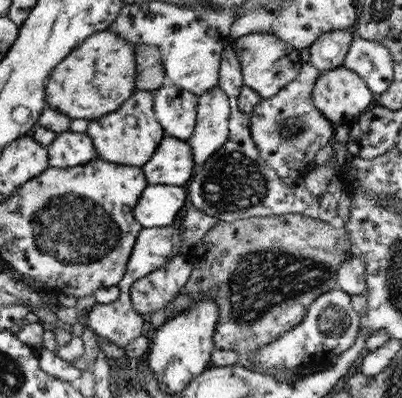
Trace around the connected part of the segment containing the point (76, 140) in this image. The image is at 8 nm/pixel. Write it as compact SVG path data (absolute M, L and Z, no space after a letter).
M62 132L49 144L50 166L70 168L80 166L97 158L97 150L86 134Z

